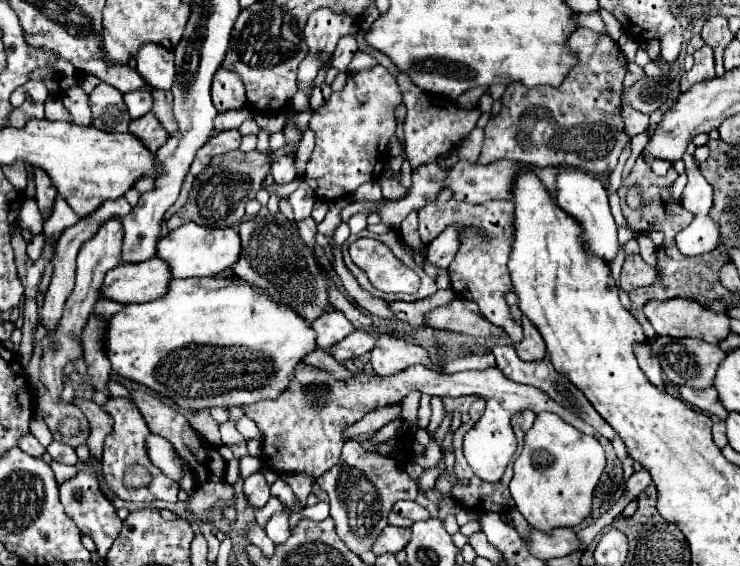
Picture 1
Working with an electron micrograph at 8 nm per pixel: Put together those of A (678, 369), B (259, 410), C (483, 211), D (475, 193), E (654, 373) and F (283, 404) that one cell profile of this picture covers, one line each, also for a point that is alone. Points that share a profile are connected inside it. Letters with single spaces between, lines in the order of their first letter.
A
B F
C
D
E

